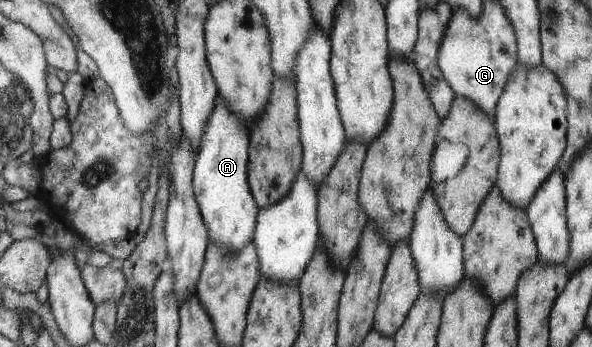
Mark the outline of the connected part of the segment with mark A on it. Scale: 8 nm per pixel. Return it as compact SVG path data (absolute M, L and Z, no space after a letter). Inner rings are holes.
M218 97L196 150L192 183L209 240L237 250L252 240L258 206L248 183L249 130L246 124Z

